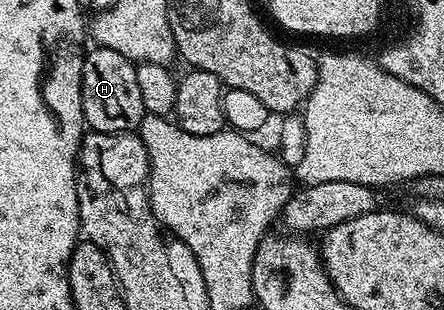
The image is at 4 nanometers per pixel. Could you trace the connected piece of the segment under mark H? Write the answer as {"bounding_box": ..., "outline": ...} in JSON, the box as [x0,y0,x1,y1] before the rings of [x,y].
{"bounding_box":[82,46,146,134],"outline":[[[105,46],[89,49],[82,68],[82,108],[89,131],[127,134],[135,131],[146,113],[142,104],[142,88],[138,88],[136,66],[126,56]]]}

